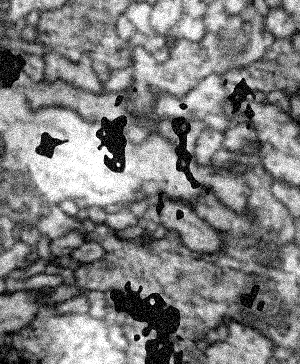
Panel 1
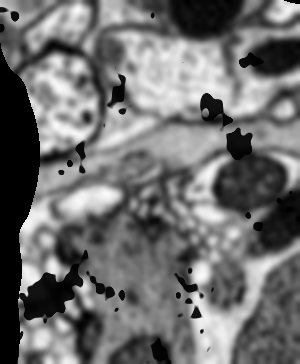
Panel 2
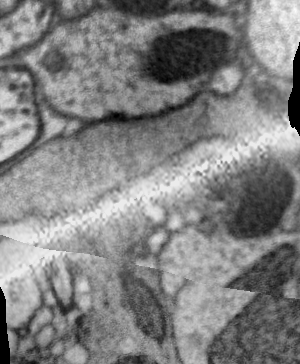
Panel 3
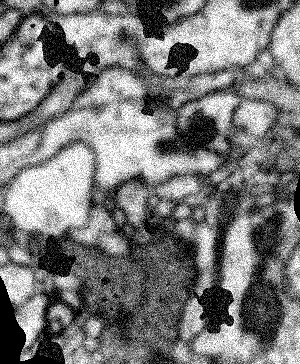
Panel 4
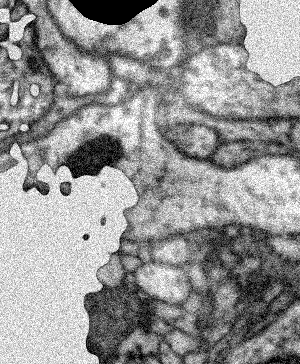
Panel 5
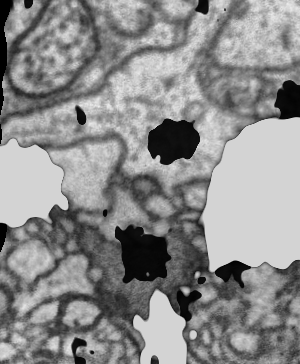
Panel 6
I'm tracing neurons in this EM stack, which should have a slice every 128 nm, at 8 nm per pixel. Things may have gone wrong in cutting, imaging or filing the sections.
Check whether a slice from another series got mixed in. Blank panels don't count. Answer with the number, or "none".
1

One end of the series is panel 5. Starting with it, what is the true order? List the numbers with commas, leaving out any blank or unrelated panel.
5, 6, 4, 2, 3

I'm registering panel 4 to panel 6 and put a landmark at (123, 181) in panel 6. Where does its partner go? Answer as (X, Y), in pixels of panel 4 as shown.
(97, 192)

